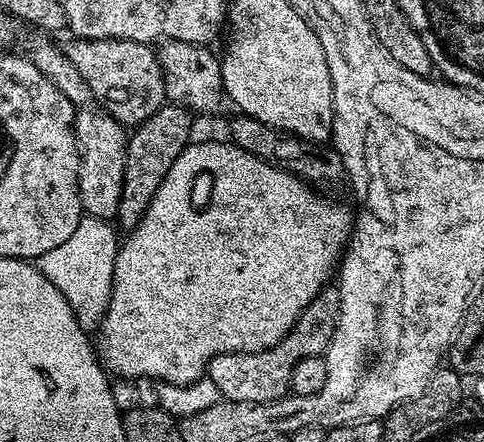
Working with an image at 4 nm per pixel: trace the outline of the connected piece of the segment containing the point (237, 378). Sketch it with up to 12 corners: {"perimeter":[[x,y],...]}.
{"perimeter":[[326,287],[275,347],[224,353],[207,376],[226,401],[279,401],[299,359],[324,354],[340,292]]}

